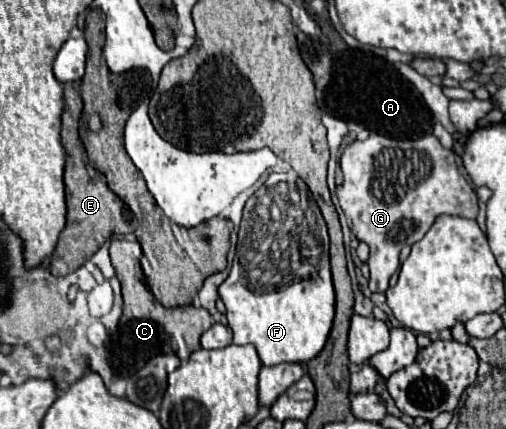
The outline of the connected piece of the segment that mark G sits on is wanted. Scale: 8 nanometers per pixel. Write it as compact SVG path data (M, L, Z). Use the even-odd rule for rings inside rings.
M371 133L365 141L353 141L345 147L341 155L341 171L343 171L343 185L337 187L339 205L347 217L349 229L355 233L359 241L365 241L371 247L369 255L369 289L385 293L389 287L389 277L399 267L399 251L403 245L417 243L427 229L435 223L439 215L457 215L465 219L477 217L477 195L459 173L455 163L455 153L445 149L435 135L425 135L421 139L391 139L379 133Z

